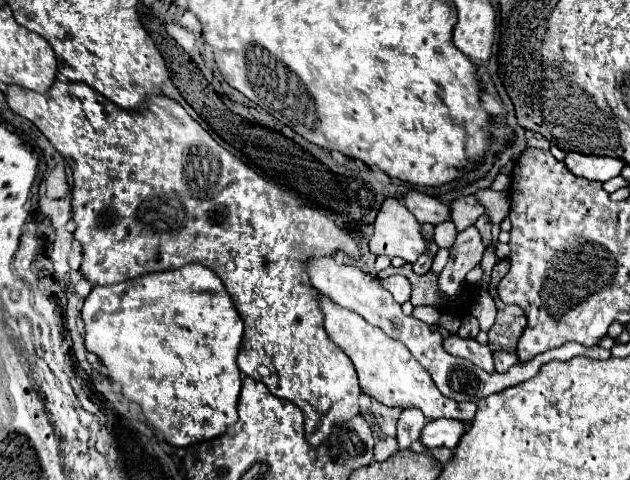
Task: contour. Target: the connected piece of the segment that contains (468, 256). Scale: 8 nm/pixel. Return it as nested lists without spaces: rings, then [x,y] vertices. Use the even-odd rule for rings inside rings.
[[[475,225],[467,227],[457,235],[455,245],[451,247],[451,261],[439,275],[439,287],[445,295],[457,295],[465,283],[465,275],[481,261],[485,251],[481,233]]]

